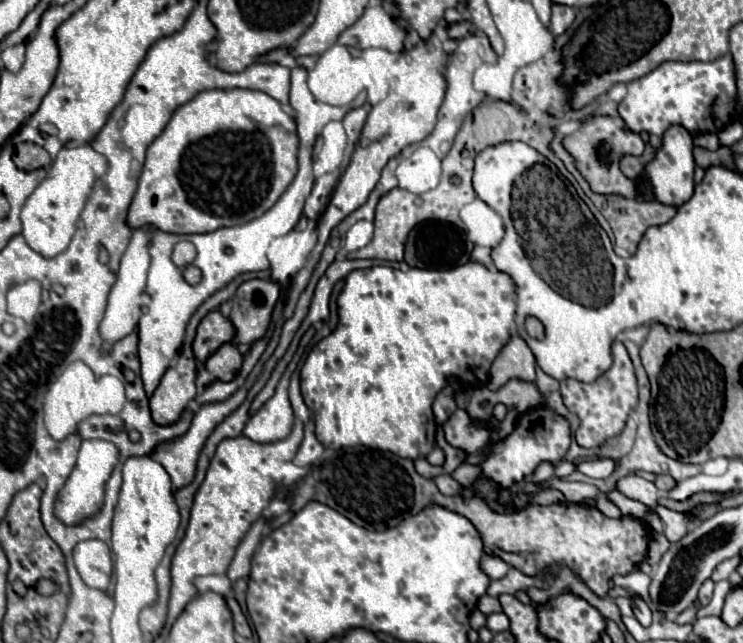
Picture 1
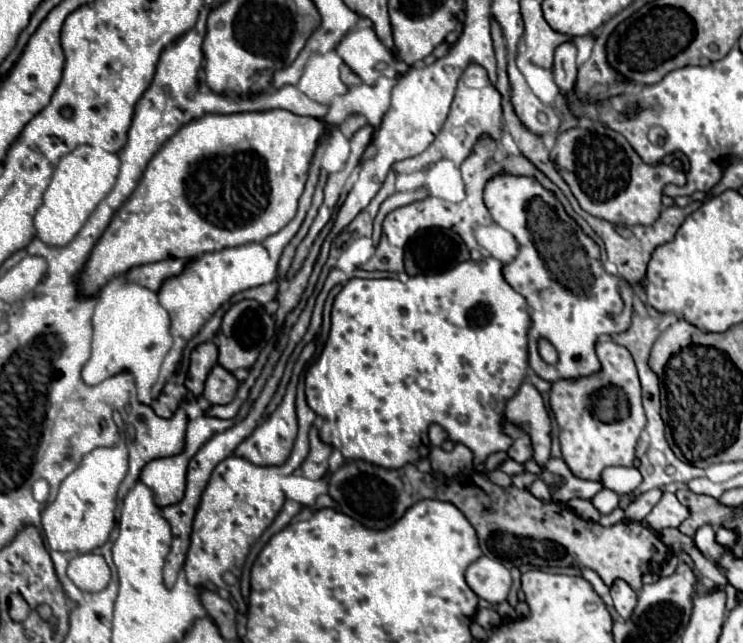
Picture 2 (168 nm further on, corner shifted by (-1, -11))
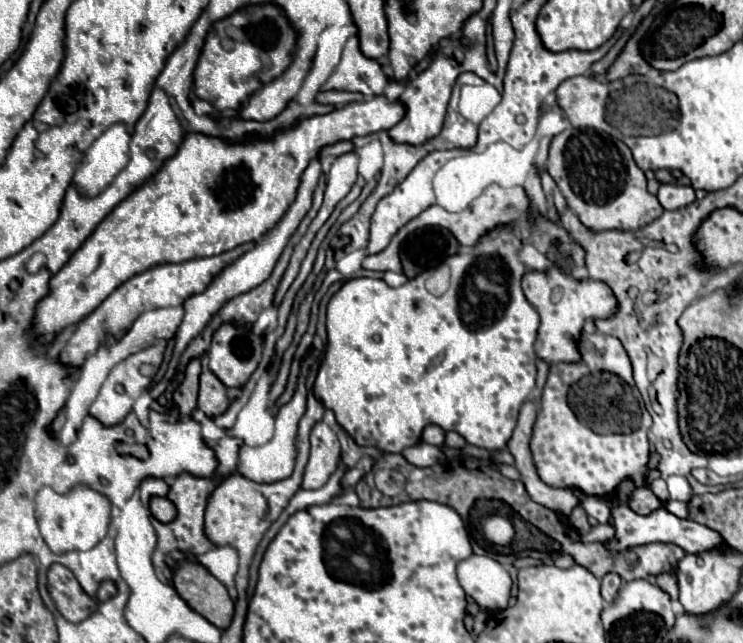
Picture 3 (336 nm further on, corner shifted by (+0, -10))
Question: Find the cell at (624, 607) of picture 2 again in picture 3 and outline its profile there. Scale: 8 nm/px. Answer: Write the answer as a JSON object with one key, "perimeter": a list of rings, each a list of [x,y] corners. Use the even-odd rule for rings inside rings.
{"perimeter":[[[606,574],[606,576],[602,578],[602,598],[604,598],[606,602],[614,602],[616,596],[618,596],[620,584],[622,584],[622,580],[620,580],[618,574]]]}

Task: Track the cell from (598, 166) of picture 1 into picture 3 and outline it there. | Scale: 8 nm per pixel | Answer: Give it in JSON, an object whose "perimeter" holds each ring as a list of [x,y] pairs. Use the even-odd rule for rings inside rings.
{"perimeter":[[[568,128],[560,132],[550,142],[546,170],[556,180],[560,192],[566,198],[568,208],[574,210],[584,222],[584,226],[588,226],[590,230],[614,230],[614,228],[616,230],[638,230],[644,224],[650,224],[652,220],[656,220],[664,212],[658,198],[648,192],[646,176],[634,162],[630,148],[622,140],[616,140],[606,132],[596,132],[594,128]]]}

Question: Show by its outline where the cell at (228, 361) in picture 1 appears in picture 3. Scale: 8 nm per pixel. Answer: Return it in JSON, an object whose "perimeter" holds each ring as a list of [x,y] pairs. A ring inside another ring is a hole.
{"perimeter":[[[206,370],[200,376],[200,394],[198,394],[198,408],[206,412],[206,416],[218,416],[224,414],[226,408],[230,406],[228,398],[228,388],[220,382],[220,378]]]}

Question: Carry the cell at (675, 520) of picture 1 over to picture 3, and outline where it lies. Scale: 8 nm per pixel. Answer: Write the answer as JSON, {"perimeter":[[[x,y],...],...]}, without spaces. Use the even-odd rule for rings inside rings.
{"perimeter":[[[674,572],[658,575],[656,577],[656,584],[660,586],[662,590],[668,592],[673,601],[678,600],[679,587],[677,582],[677,576]]]}

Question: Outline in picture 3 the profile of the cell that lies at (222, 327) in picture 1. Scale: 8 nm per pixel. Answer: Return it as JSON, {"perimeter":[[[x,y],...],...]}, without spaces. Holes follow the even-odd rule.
{"perimeter":[[[200,358],[190,360],[190,364],[188,364],[188,368],[186,368],[186,378],[184,378],[184,382],[180,384],[180,388],[174,392],[174,402],[178,404],[182,416],[188,416],[188,414],[196,408],[200,372],[202,372],[202,360],[200,360]]]}

